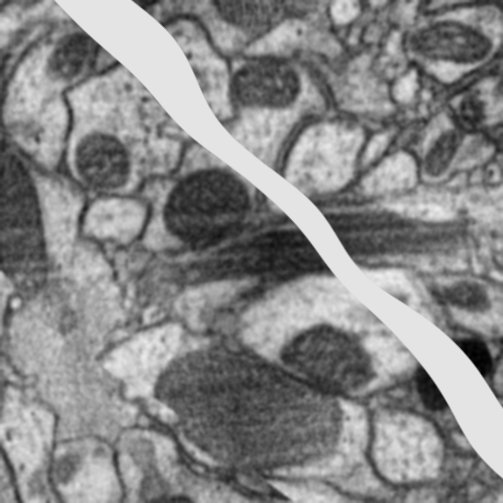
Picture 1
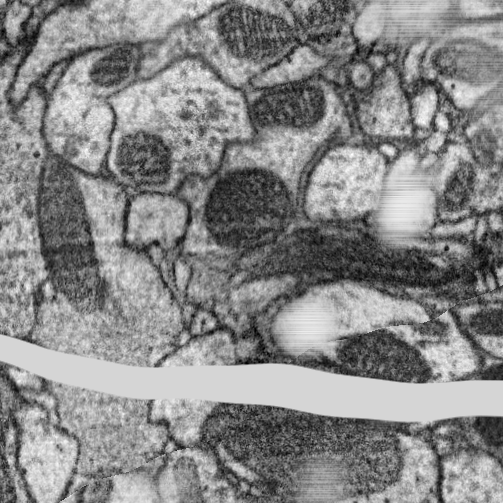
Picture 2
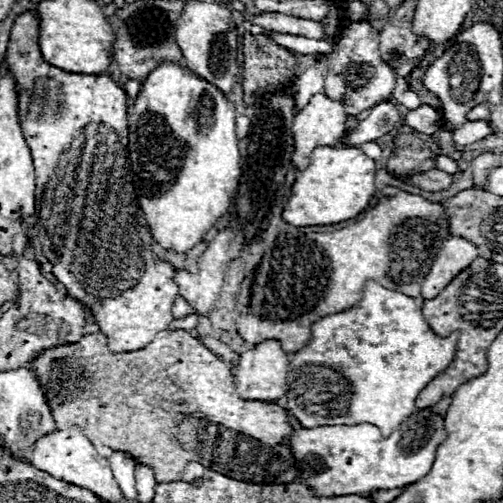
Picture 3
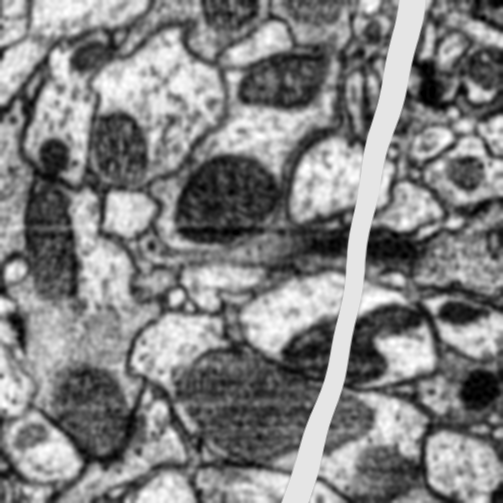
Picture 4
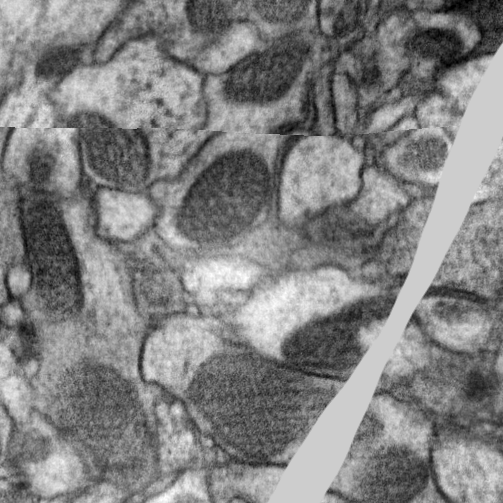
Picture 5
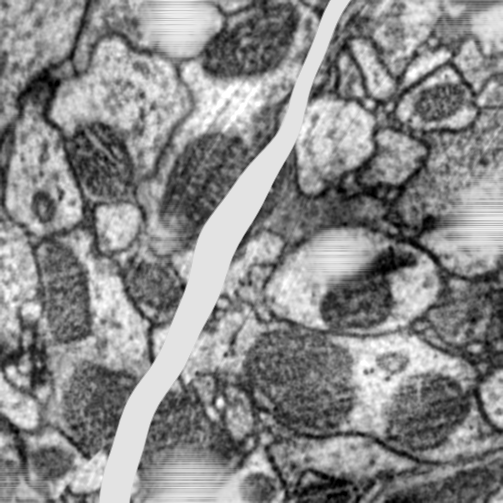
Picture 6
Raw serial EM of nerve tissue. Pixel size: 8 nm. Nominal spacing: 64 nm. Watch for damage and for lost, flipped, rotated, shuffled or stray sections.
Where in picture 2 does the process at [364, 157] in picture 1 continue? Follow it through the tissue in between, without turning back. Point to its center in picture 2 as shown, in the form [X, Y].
[407, 162]

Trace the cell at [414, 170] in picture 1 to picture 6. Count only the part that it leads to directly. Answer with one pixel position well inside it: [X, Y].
[400, 156]

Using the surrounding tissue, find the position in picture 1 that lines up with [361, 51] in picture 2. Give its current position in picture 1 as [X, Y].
[336, 30]

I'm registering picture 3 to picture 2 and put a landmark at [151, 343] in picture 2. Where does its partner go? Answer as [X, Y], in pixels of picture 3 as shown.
[161, 361]

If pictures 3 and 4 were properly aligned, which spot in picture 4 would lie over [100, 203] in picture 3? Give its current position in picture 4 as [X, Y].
[274, 402]

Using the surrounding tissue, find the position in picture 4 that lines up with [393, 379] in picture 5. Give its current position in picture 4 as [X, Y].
[388, 376]

